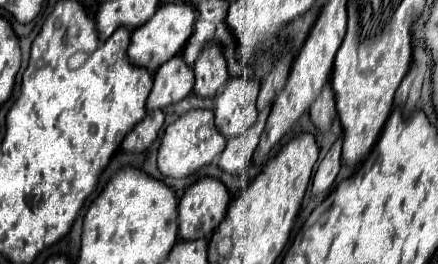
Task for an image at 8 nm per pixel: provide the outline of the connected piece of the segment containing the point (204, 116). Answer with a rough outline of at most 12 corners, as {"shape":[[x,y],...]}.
{"shape":[[209,109],[167,125],[159,171],[189,177],[225,147]]}

